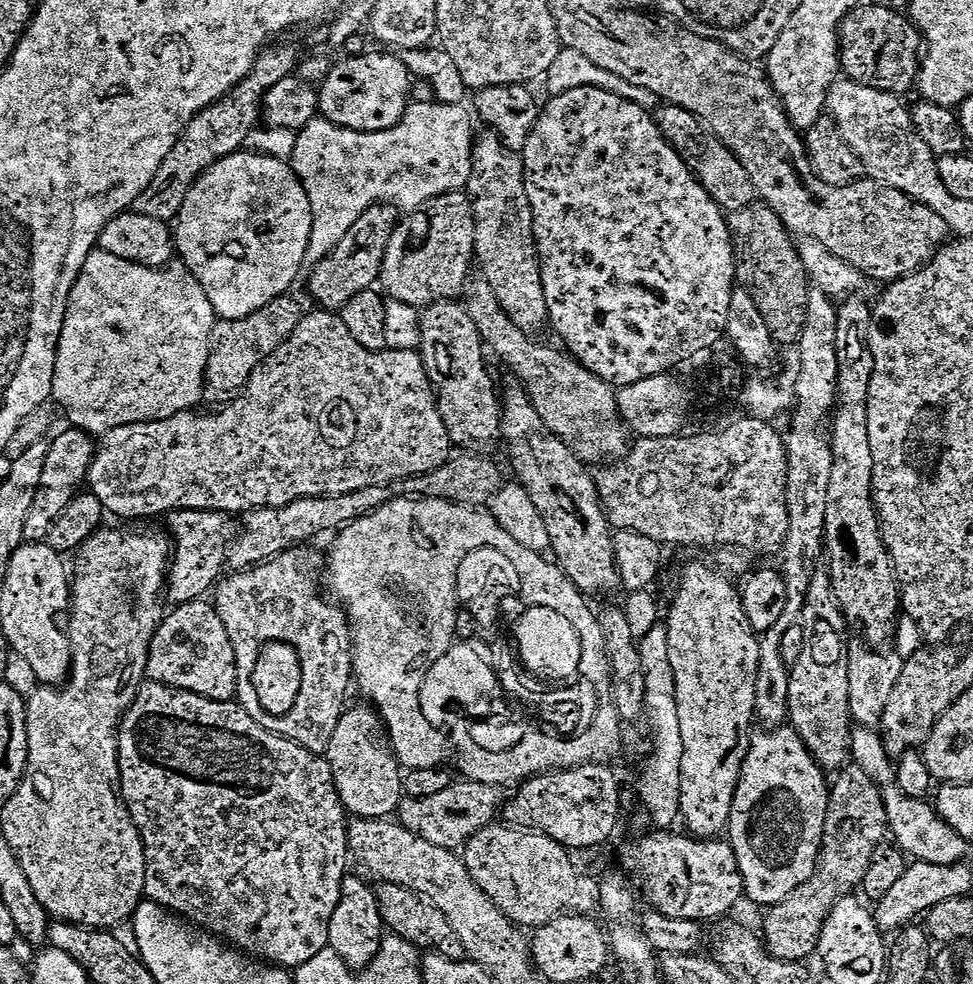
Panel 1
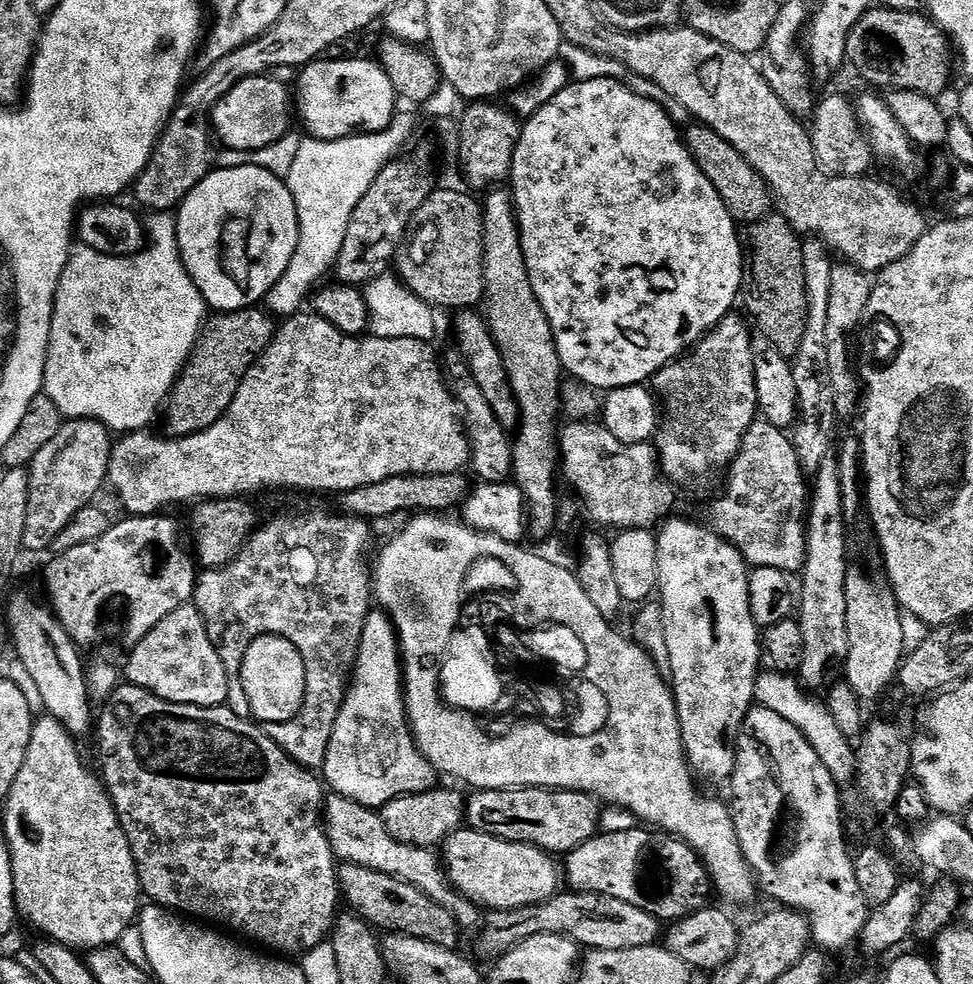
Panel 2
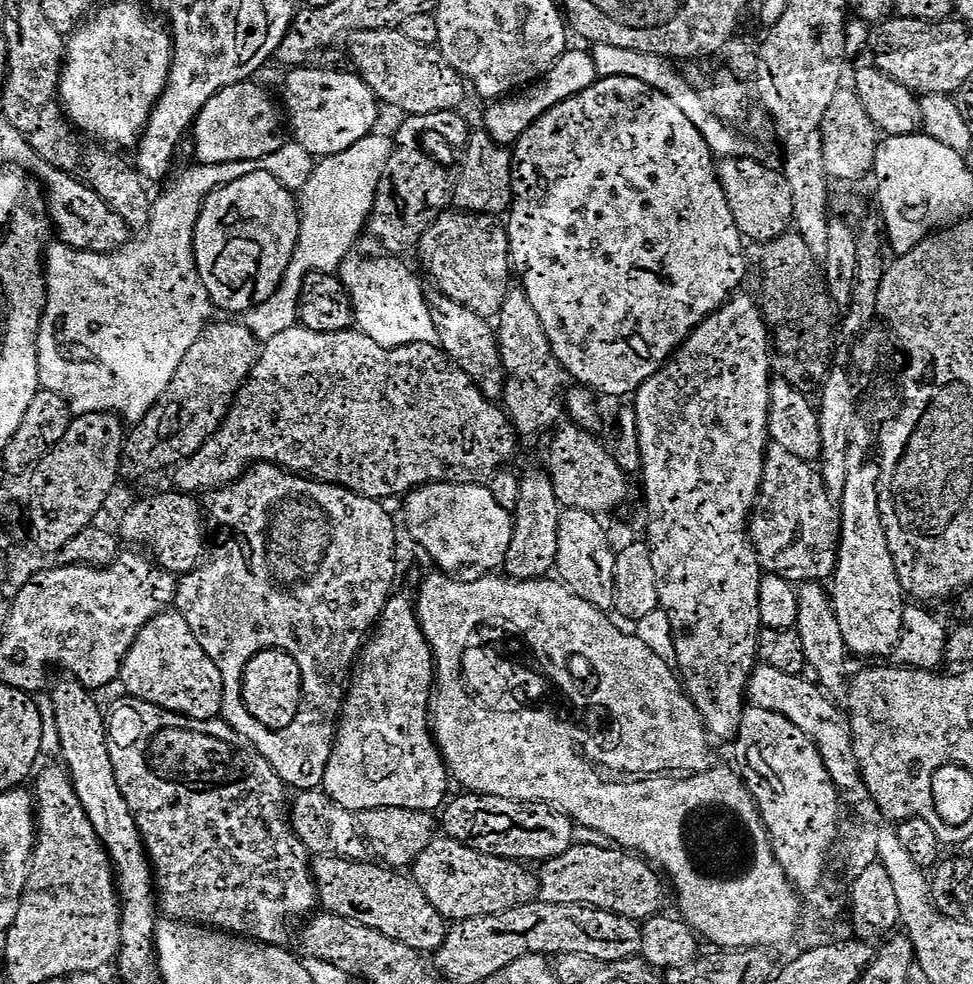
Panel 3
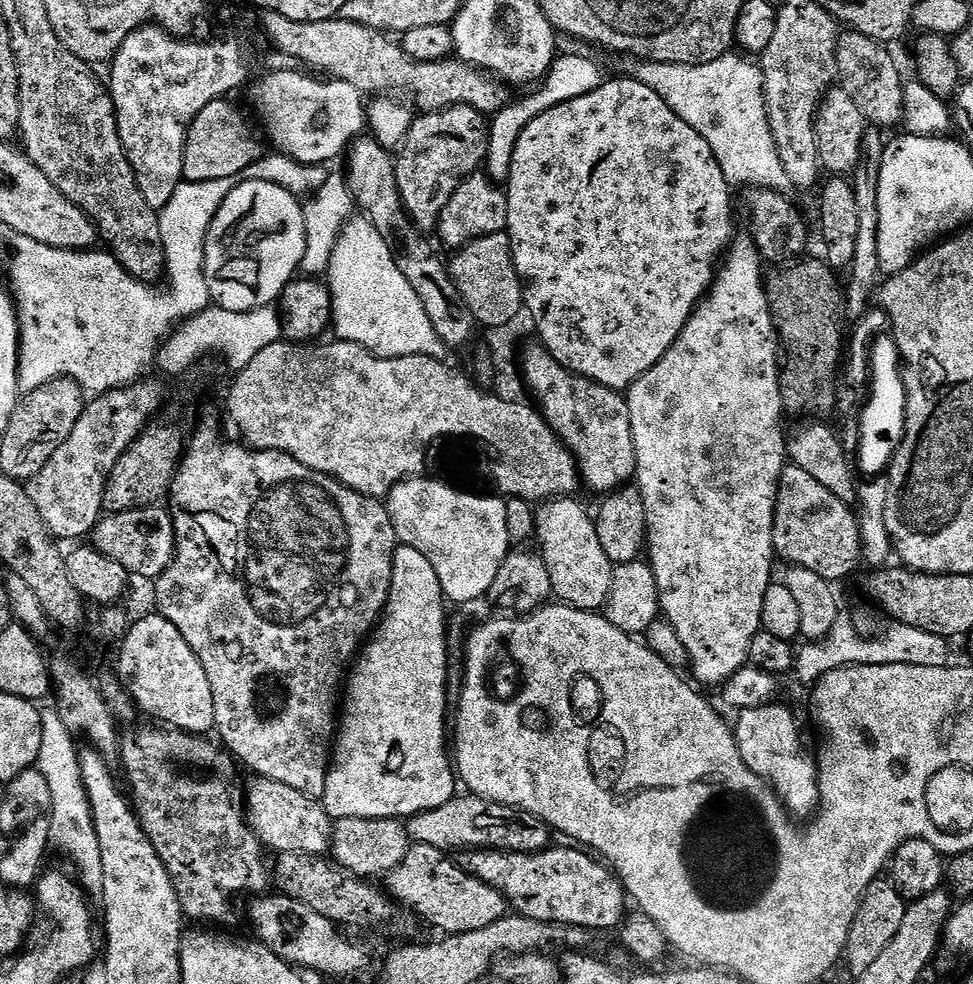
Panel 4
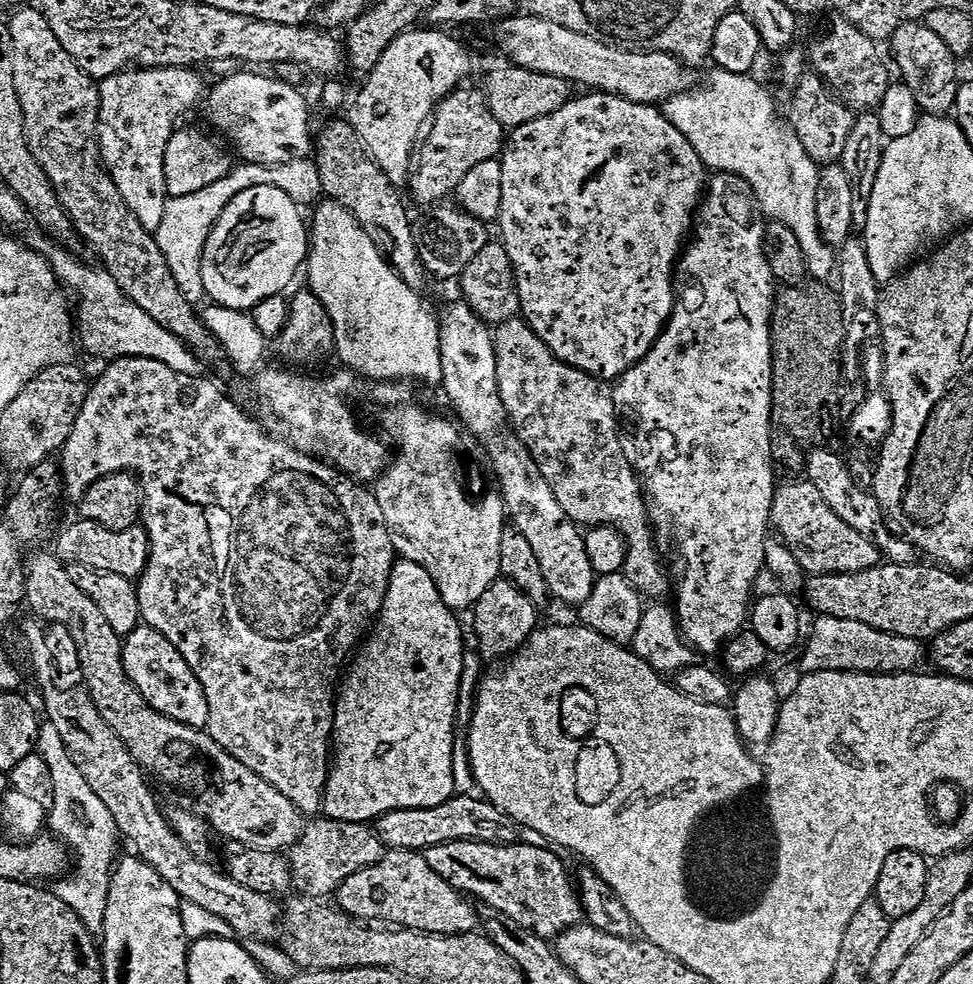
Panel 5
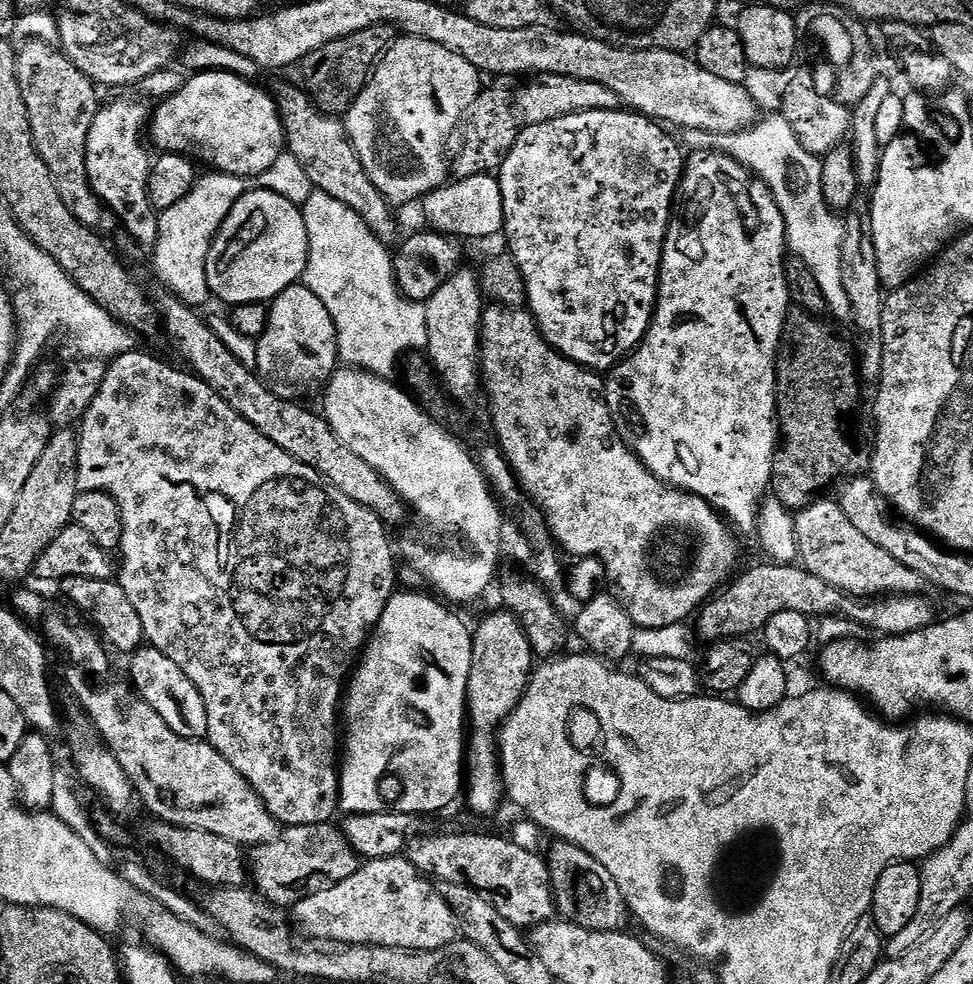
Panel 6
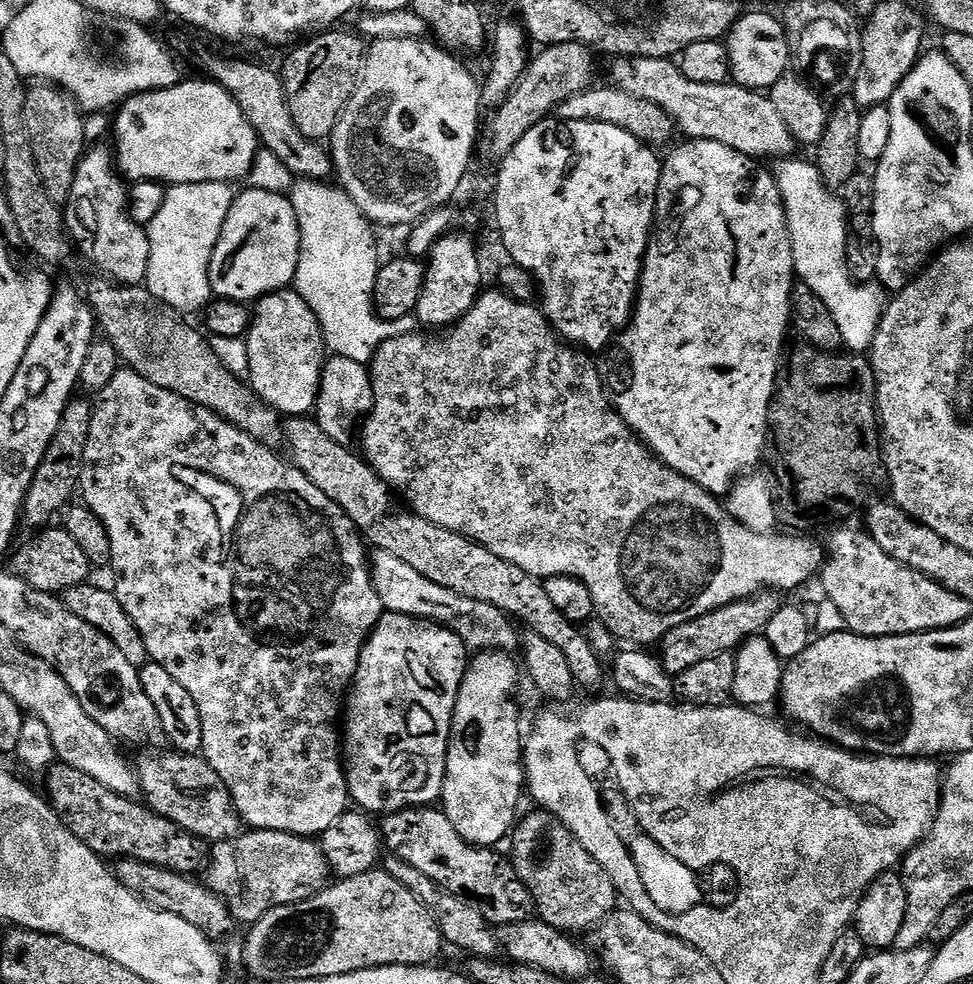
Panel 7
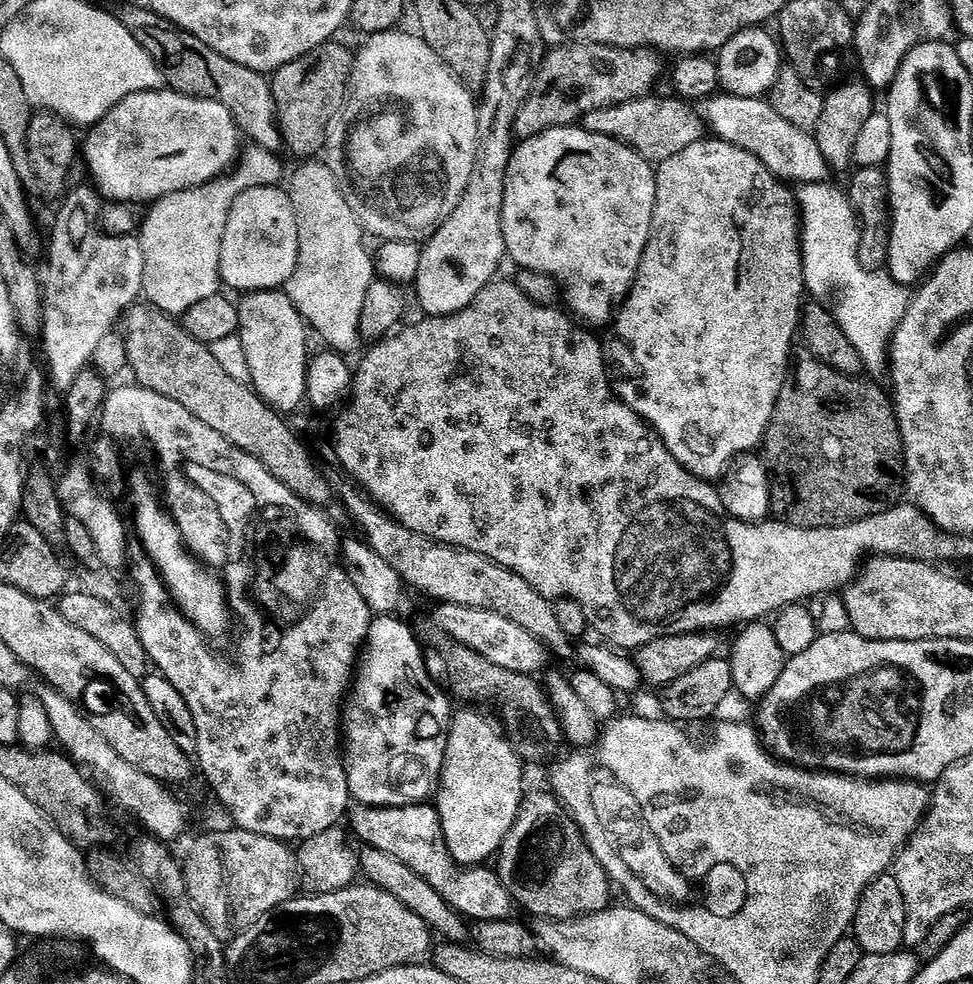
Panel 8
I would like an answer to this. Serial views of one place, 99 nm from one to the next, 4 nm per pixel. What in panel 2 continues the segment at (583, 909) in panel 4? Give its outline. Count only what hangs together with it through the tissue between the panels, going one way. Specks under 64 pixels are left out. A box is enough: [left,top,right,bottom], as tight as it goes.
[562,826,710,922]

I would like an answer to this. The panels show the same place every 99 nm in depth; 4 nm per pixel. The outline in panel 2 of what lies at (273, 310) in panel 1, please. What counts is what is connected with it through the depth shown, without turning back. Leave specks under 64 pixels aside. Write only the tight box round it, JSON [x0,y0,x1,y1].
[163,311,274,437]

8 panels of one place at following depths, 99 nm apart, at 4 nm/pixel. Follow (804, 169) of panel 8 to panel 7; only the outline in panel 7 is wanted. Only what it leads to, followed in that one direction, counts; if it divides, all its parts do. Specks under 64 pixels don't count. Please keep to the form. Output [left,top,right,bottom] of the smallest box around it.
[611,55,798,158]

